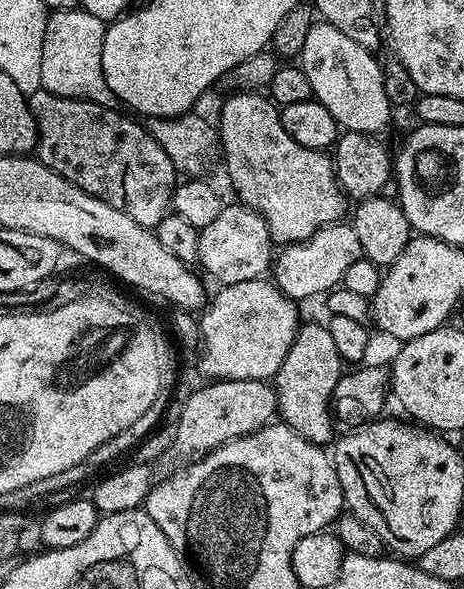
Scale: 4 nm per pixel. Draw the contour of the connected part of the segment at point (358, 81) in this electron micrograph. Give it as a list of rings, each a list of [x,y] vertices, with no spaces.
[[[323,21],[313,22],[298,56],[298,65],[310,81],[316,102],[330,109],[330,117],[344,131],[361,131],[363,135],[381,134],[380,130],[392,119],[394,107],[383,87],[383,69],[371,50],[346,37],[342,29]]]

